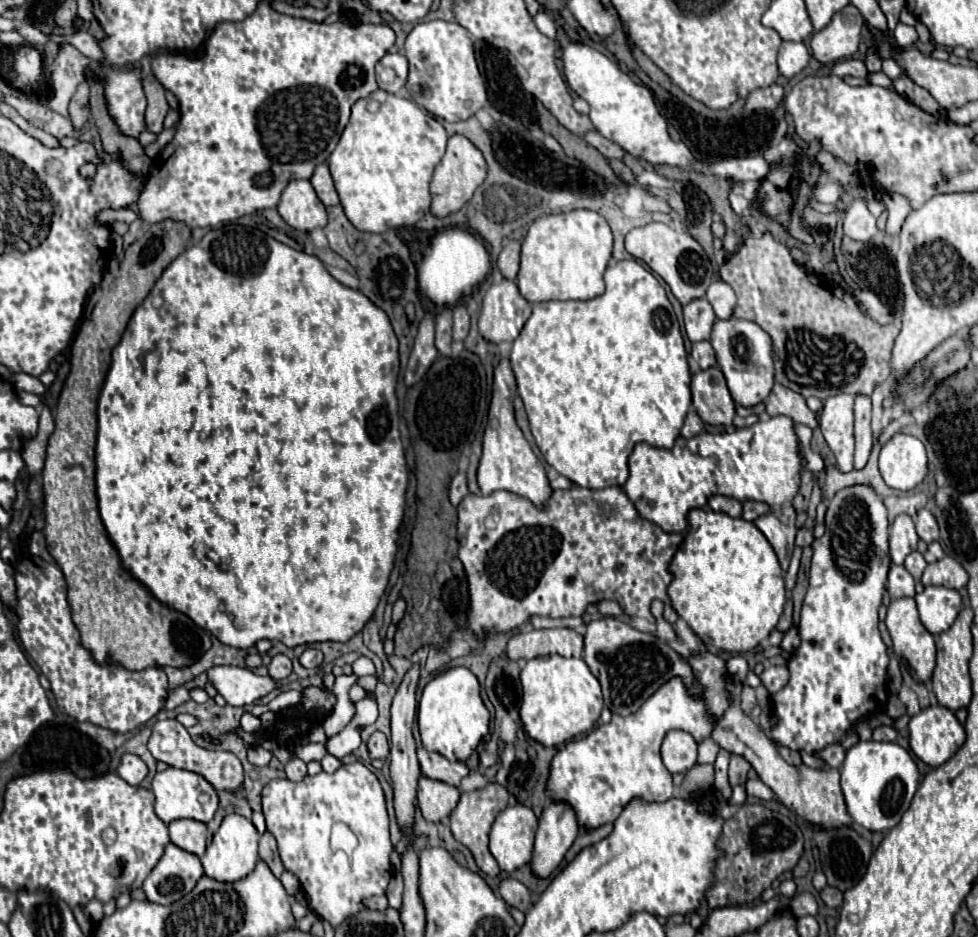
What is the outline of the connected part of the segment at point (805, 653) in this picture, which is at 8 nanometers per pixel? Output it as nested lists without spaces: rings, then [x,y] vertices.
[[[851,485],[835,493],[827,503],[825,535],[811,543],[813,561],[809,573],[809,587],[801,609],[799,635],[801,645],[787,663],[791,679],[787,687],[771,695],[771,703],[779,715],[771,739],[793,751],[805,749],[807,753],[821,751],[823,747],[839,741],[861,717],[871,717],[887,701],[887,647],[877,629],[877,609],[883,599],[889,559],[889,519],[881,497],[871,485]]]

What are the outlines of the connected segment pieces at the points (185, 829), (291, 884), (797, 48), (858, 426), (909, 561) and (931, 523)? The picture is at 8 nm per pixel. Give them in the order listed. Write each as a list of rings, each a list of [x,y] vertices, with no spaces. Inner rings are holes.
[[[177,819],[169,823],[169,837],[177,847],[195,853],[197,857],[203,857],[207,841],[207,825],[195,819]]]
[[[285,871],[285,873],[281,875],[281,883],[283,883],[285,891],[287,891],[291,897],[299,891],[299,879],[297,879],[291,871]]]
[[[783,41],[779,49],[779,71],[785,77],[795,77],[799,75],[805,65],[809,63],[809,51],[803,43],[793,43],[793,41]]]
[[[867,395],[855,397],[855,467],[861,469],[867,463],[871,451],[871,399]]]
[[[913,551],[913,553],[907,555],[907,559],[905,559],[905,569],[915,577],[915,581],[921,579],[925,567],[927,567],[927,563],[925,563],[925,559],[923,559],[923,555],[921,555],[919,551]]]
[[[921,509],[915,525],[917,525],[919,537],[921,537],[925,543],[933,543],[933,541],[939,539],[939,527],[937,527],[937,521],[935,521],[935,517],[933,517],[931,511]]]

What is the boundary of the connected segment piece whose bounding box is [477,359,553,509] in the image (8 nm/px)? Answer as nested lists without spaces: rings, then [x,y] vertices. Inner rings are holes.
[[[501,359],[499,367],[495,369],[493,387],[495,391],[493,391],[493,399],[489,407],[489,421],[487,421],[487,429],[483,435],[483,455],[481,455],[479,471],[477,471],[481,493],[491,495],[493,491],[509,491],[509,493],[529,499],[537,509],[543,509],[553,489],[549,485],[549,479],[547,479],[547,473],[541,461],[537,459],[531,445],[527,443],[527,439],[523,437],[521,429],[515,423],[513,399],[517,393],[517,383],[515,383],[515,375],[507,359]]]

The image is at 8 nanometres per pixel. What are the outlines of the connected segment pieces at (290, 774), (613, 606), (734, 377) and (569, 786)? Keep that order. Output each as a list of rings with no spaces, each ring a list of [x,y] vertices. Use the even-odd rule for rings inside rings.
[[[291,759],[287,765],[285,765],[285,773],[287,773],[287,779],[289,781],[301,781],[305,775],[307,775],[307,765],[301,761],[301,759]]]
[[[599,601],[597,603],[597,609],[599,609],[601,615],[613,615],[613,617],[617,617],[617,615],[623,613],[621,607],[615,601]]]
[[[731,317],[731,319],[725,319],[725,321],[721,321],[721,319],[715,321],[715,327],[711,331],[709,341],[693,343],[691,355],[699,363],[699,367],[709,369],[709,367],[717,367],[717,363],[719,363],[735,403],[739,403],[743,407],[753,407],[757,403],[763,403],[767,399],[773,383],[775,383],[773,381],[771,337],[757,323]],[[715,353],[717,353],[717,359],[715,359]]]
[[[701,643],[689,657],[681,659],[691,665],[693,675],[703,689],[699,697],[687,691],[681,677],[673,677],[663,683],[633,715],[613,715],[607,725],[599,725],[587,737],[567,743],[565,749],[555,755],[547,781],[553,791],[551,799],[559,799],[575,807],[581,831],[615,821],[635,795],[647,799],[649,803],[671,799],[673,783],[661,759],[663,737],[667,731],[679,727],[697,737],[697,741],[703,741],[711,737],[715,719],[723,717],[731,705],[731,695],[725,689],[729,679],[725,659],[711,653],[705,643]]]

